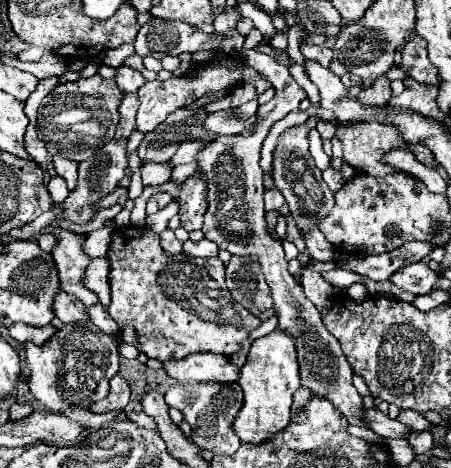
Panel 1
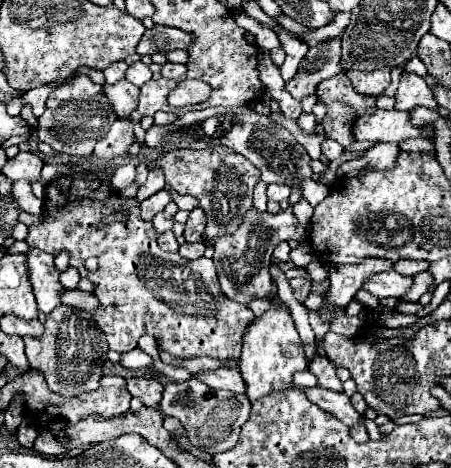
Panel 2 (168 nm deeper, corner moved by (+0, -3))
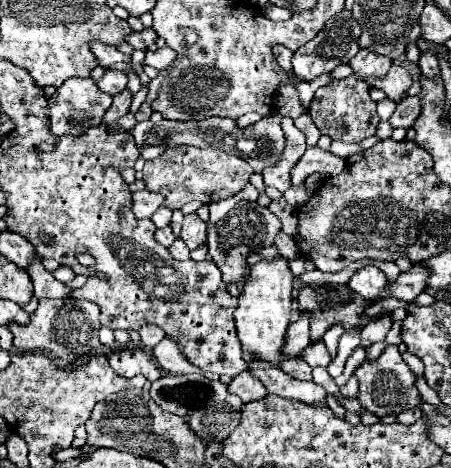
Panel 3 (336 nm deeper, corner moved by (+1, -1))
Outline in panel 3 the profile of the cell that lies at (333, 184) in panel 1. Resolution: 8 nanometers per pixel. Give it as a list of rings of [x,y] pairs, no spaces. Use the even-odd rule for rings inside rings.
[[[308,148],[304,156],[298,160],[298,164],[290,172],[293,186],[301,186],[306,180],[306,176],[320,172],[324,178],[337,176],[346,167],[345,159],[332,154],[330,151],[316,148]]]

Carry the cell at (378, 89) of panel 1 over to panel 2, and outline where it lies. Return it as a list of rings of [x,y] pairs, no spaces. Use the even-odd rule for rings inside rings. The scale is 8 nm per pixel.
[[[379,68],[371,72],[349,70],[347,72],[353,88],[365,96],[379,96],[391,84],[391,68]]]

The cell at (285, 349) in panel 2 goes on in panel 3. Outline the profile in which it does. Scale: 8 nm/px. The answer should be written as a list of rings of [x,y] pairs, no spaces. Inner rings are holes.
[[[282,256],[272,262],[258,262],[250,268],[246,286],[240,292],[238,308],[234,312],[246,364],[250,364],[252,360],[264,360],[280,366],[286,360],[282,350],[286,344],[286,330],[292,318],[292,280],[294,276]]]

